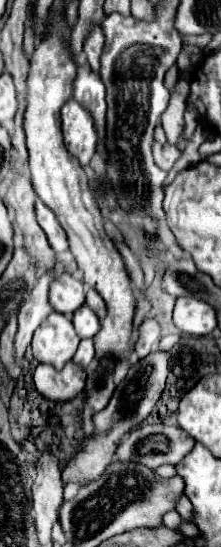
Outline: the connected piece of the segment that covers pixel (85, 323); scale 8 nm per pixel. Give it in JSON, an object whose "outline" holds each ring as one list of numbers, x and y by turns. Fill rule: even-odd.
{"outline":[[82,305,74,313,72,323,74,323,80,337,94,337,100,331,100,319,94,315,94,311,88,305]]}

